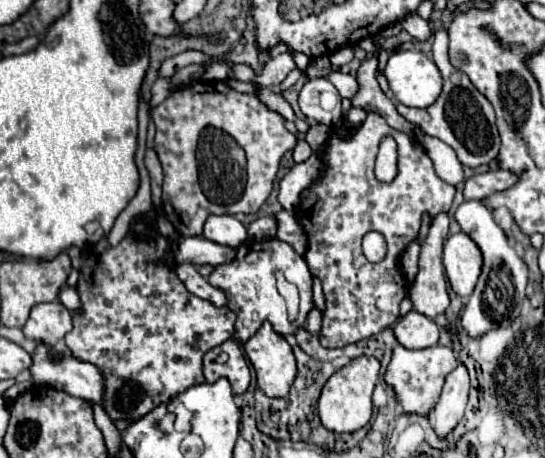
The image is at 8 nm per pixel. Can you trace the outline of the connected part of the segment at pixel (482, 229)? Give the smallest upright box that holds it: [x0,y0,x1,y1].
[454,202,528,338]

